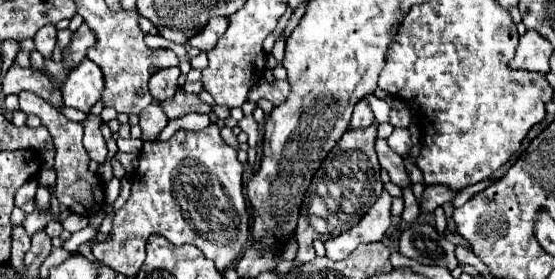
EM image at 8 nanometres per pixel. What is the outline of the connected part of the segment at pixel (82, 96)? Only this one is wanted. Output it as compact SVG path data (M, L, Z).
M85 58L61 84L64 104L81 112L89 112L91 106L101 98L103 84L105 80L101 68Z

